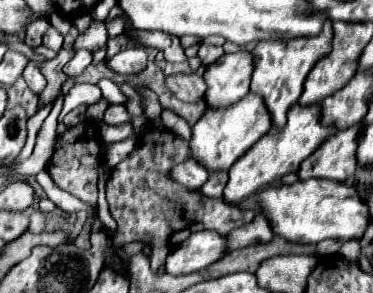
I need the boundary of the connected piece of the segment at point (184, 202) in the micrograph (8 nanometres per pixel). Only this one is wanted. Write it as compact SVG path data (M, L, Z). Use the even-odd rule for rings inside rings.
M151 126L145 130L145 134L141 134L141 140L141 146L111 172L107 182L109 212L119 226L113 238L115 246L123 246L129 242L143 242L151 246L151 270L159 272L169 254L169 238L171 234L179 232L179 218L185 220L185 224L201 222L207 230L215 230L222 235L254 219L254 210L241 209L223 200L207 198L199 190L187 190L171 178L173 166L191 158L187 142L183 142L171 132L153 130Z

